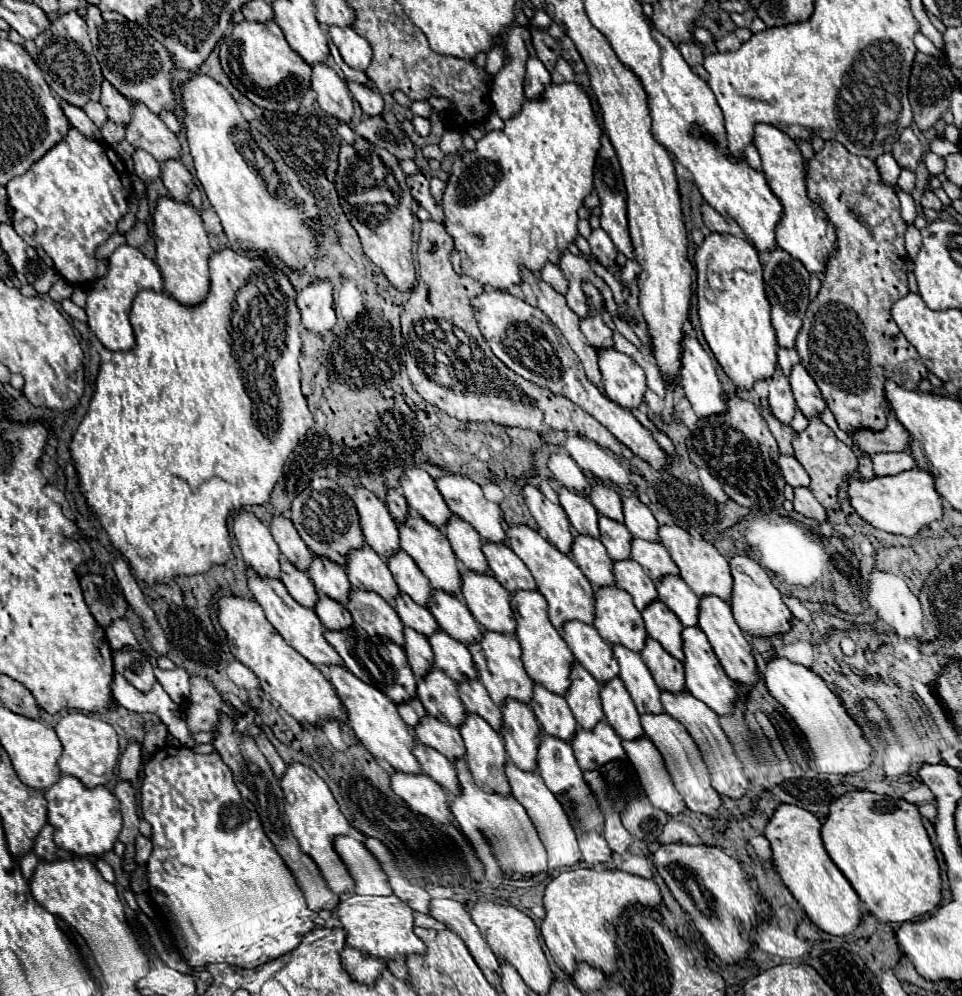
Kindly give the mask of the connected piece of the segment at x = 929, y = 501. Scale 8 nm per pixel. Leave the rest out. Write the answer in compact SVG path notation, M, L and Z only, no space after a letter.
M918 468L894 476L874 476L872 480L852 476L848 478L848 498L862 520L890 534L914 536L928 522L942 518L942 504L938 492L934 490L934 480L928 472Z

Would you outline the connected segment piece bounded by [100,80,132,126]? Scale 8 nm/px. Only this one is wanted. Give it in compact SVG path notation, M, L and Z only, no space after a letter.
M108 80L102 82L102 98L100 98L100 104L104 106L108 118L114 120L116 124L122 124L124 126L130 120L130 112L132 112L130 102Z

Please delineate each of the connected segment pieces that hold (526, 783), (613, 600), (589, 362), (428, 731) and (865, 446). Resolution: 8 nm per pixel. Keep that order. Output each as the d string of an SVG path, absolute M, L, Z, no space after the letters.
M508 762L506 764L506 776L512 788L512 796L524 806L526 814L530 816L532 824L538 830L538 836L548 852L548 866L558 868L558 866L574 866L576 862L582 860L582 854L576 844L576 834L574 828L570 826L570 820L562 808L562 804L556 800L556 796L546 788L544 780L536 772L524 772L516 764Z
M616 584L600 586L594 592L594 628L610 644L622 644L640 652L646 640L644 620L630 594Z
M522 268L522 280L520 280L520 290L524 294L524 302L534 306L534 308L540 308L564 334L564 338L568 340L568 344L572 346L572 350L578 354L578 358L582 360L582 366L586 370L586 376L588 380L592 380L598 388L600 388L600 372L598 372L598 362L596 362L596 352L594 348L588 344L586 336L580 332L578 324L580 324L580 318L570 310L570 306L566 304L566 298L560 294L560 292L554 292L554 288L550 284L546 284L542 280L542 276L538 272L530 272L528 268Z
M424 716L416 726L414 726L414 736L416 740L420 740L422 744L438 750L440 754L444 754L448 760L454 758L464 758L464 744L462 744L462 736L458 732L456 726L440 722L434 716Z
M892 414L888 416L888 426L884 430L874 432L870 428L858 428L858 430L850 432L850 438L860 450L864 450L868 454L906 450L906 446L910 442L906 428Z

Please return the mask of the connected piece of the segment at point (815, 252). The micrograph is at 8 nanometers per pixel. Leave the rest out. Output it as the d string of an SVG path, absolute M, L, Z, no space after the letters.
M756 124L754 126L754 146L760 152L762 158L762 172L766 174L768 186L774 192L774 196L782 202L782 218L776 228L776 242L782 250L786 250L790 256L798 258L808 272L824 272L826 260L830 252L836 246L836 234L832 224L826 216L822 216L820 206L816 206L806 196L806 184L804 184L804 156L798 150L796 142L788 138L782 130L778 130L772 124Z

